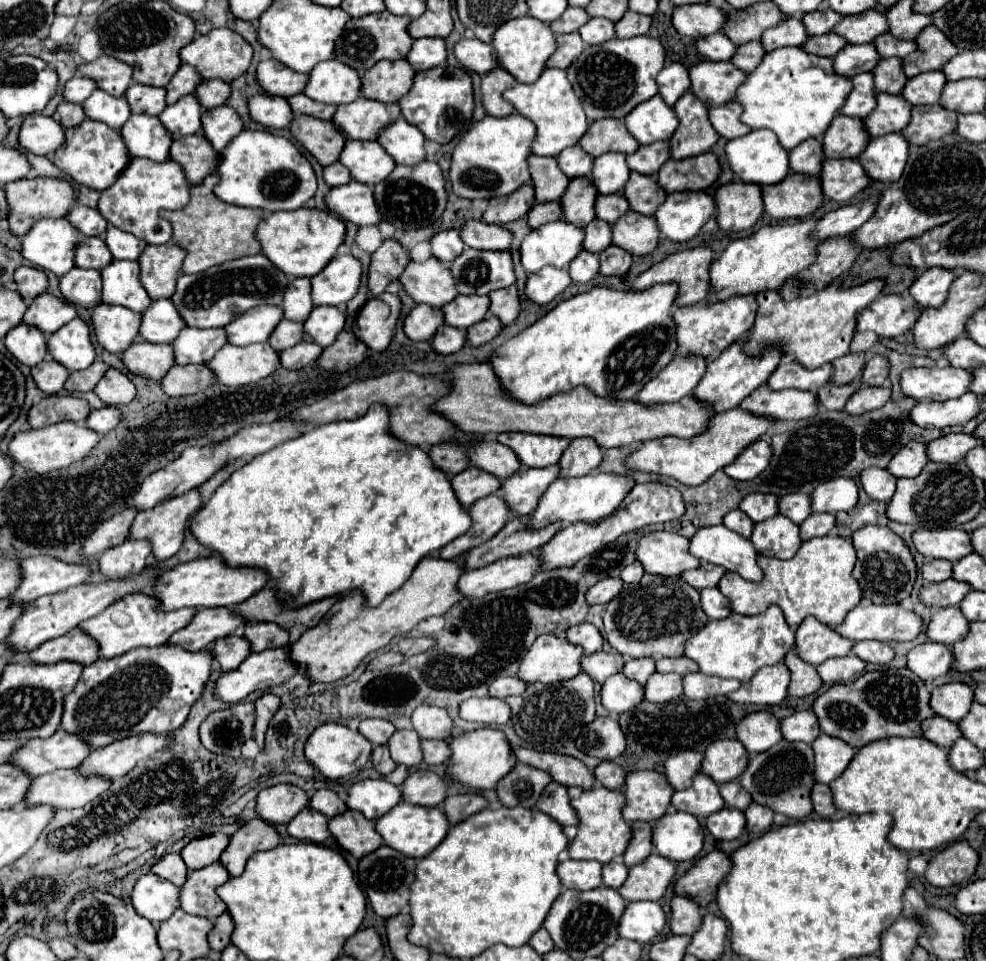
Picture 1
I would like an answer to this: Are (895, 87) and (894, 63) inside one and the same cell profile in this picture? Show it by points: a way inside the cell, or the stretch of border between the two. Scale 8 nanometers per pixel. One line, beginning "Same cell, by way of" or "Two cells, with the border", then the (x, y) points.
Same cell, by way of (896, 75)

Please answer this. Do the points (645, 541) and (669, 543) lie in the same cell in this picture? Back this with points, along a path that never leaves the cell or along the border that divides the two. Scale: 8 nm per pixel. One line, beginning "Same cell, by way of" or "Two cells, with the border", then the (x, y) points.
Same cell, by way of (667, 545)

